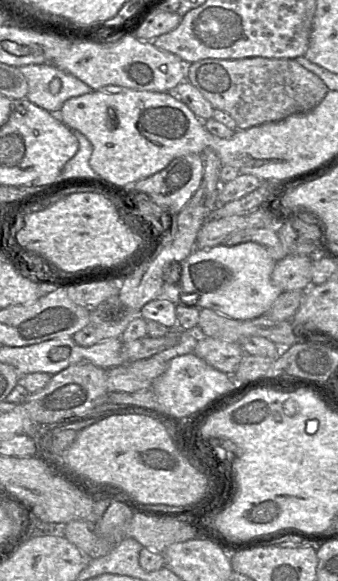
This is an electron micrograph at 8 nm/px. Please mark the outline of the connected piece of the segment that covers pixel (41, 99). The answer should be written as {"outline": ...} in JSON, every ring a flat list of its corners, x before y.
{"outline":[[51,64,18,67,28,83,26,99,48,112,60,112,64,102,93,90,75,76]]}

